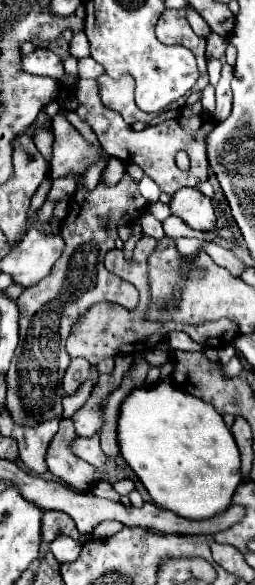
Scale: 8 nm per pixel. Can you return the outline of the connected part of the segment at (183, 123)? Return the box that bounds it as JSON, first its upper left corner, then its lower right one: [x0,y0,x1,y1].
[74,79,214,195]

